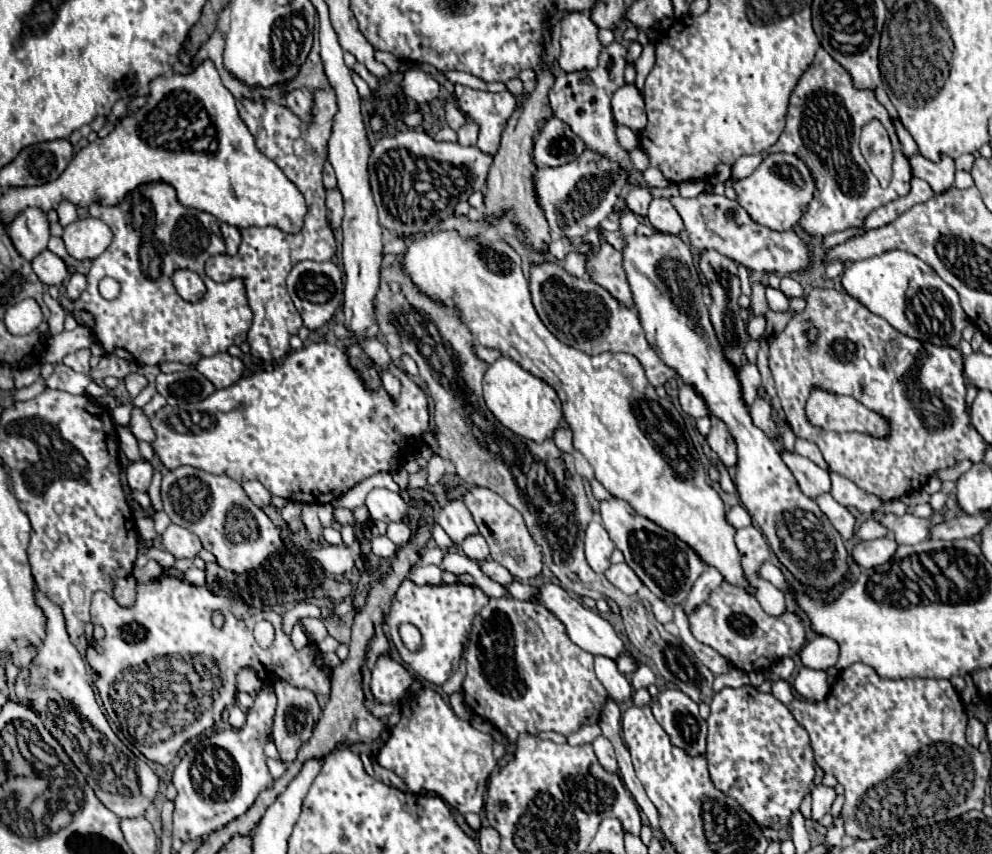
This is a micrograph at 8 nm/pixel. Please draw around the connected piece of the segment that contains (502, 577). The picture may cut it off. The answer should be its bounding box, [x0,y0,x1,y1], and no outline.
[479,559,515,583]

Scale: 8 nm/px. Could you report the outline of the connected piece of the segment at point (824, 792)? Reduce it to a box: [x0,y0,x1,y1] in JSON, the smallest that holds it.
[811,785,835,821]

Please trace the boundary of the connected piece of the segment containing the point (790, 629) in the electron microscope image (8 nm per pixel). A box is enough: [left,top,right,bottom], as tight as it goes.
[689,583,805,673]

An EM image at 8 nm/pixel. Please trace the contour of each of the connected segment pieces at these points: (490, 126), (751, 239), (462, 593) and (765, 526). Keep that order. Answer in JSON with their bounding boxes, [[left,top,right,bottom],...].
[[454,84,517,155],[669,193,813,273],[387,579,489,687],[621,211,849,591]]

